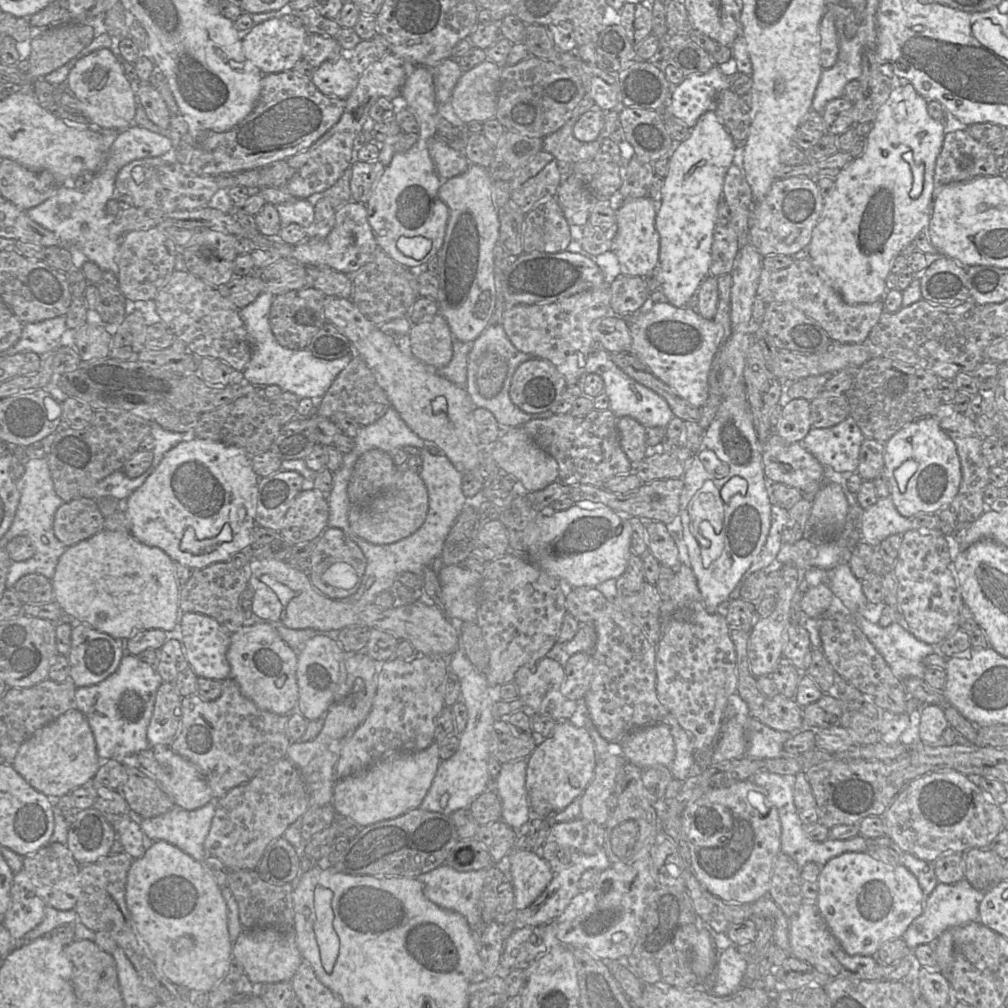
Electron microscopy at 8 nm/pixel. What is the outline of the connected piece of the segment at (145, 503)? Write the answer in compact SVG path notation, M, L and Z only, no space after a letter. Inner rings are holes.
M187 438L168 451L159 465L125 501L125 517L128 531L139 542L158 547L175 563L192 570L205 568L218 562L229 561L236 553L248 550L256 527L258 482L260 477L252 467L252 456L245 449L199 438ZM225 524L229 524L233 538L230 542L218 543L201 554L184 552L180 549L185 530L192 527L198 540L216 537Z

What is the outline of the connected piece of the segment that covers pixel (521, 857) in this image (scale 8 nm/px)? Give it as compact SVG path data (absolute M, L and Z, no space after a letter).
M513 849L509 869L515 895L515 910L530 906L553 878L548 862L531 849Z

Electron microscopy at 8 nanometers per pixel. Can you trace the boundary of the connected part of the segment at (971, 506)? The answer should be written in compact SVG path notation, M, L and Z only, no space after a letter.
M941 403L934 417L938 420L940 428L955 443L961 464L962 478L958 493L950 504L937 513L941 521L940 531L948 538L951 538L958 531L976 521L987 510L983 494L985 487L990 483L990 467L982 455L981 447L984 438L977 430L974 419L959 413L952 403Z

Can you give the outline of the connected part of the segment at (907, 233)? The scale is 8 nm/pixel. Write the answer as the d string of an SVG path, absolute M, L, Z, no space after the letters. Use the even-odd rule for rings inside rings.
M903 83L901 86L893 90L888 100L881 106L876 118L872 122L871 130L866 136L867 144L865 151L860 156L855 157L846 167L841 169L834 179L835 182L832 190L824 197L823 209L818 223L812 232L812 238L809 244L809 258L820 276L833 288L835 288L841 295L842 299L849 305L870 304L881 300L887 292L886 278L891 273L893 260L900 255L900 252L905 246L915 240L920 232L927 231L927 227L932 216L934 198L936 196L934 183L935 164L942 149L945 136L945 122L933 119L928 114L927 104L928 100L921 96L910 83ZM907 151L912 151L915 160L919 163L919 166L923 166L923 188L920 195L914 199L909 195L913 183L911 167L902 157L902 155Z

